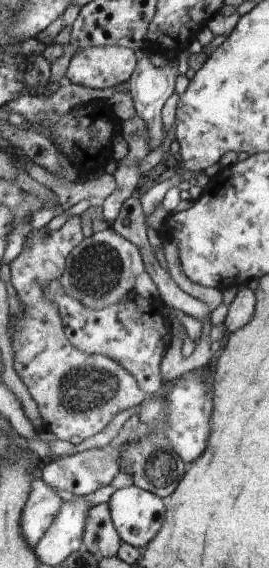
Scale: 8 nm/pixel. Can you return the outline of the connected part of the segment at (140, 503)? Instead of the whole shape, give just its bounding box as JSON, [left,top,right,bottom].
[109,485,166,549]

